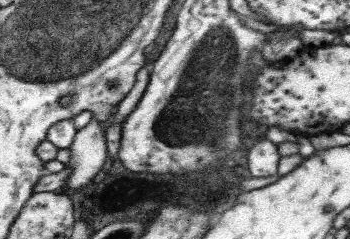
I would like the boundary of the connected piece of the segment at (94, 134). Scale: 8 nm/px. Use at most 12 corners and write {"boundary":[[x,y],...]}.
{"boundary":[[97,118],[78,130],[66,189],[85,187],[110,163],[107,126]]}

